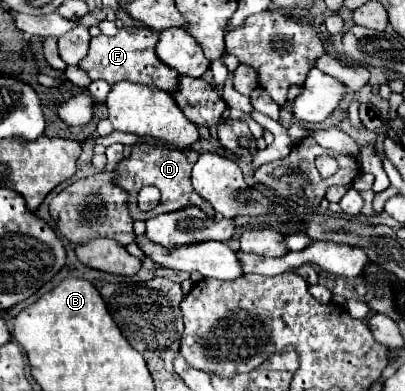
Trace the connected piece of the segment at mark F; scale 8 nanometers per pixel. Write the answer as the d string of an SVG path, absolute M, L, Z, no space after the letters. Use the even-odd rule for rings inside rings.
M138 26L136 32L128 32L126 28L122 28L116 36L94 36L90 40L90 50L88 56L80 62L80 68L84 72L88 72L88 76L92 80L106 80L110 86L114 86L120 80L130 80L130 82L138 82L138 84L148 84L148 86L156 86L162 88L166 92L176 92L176 88L180 88L178 80L180 74L168 66L164 66L158 56L156 56L156 44L158 44L158 32L150 30L146 26Z

